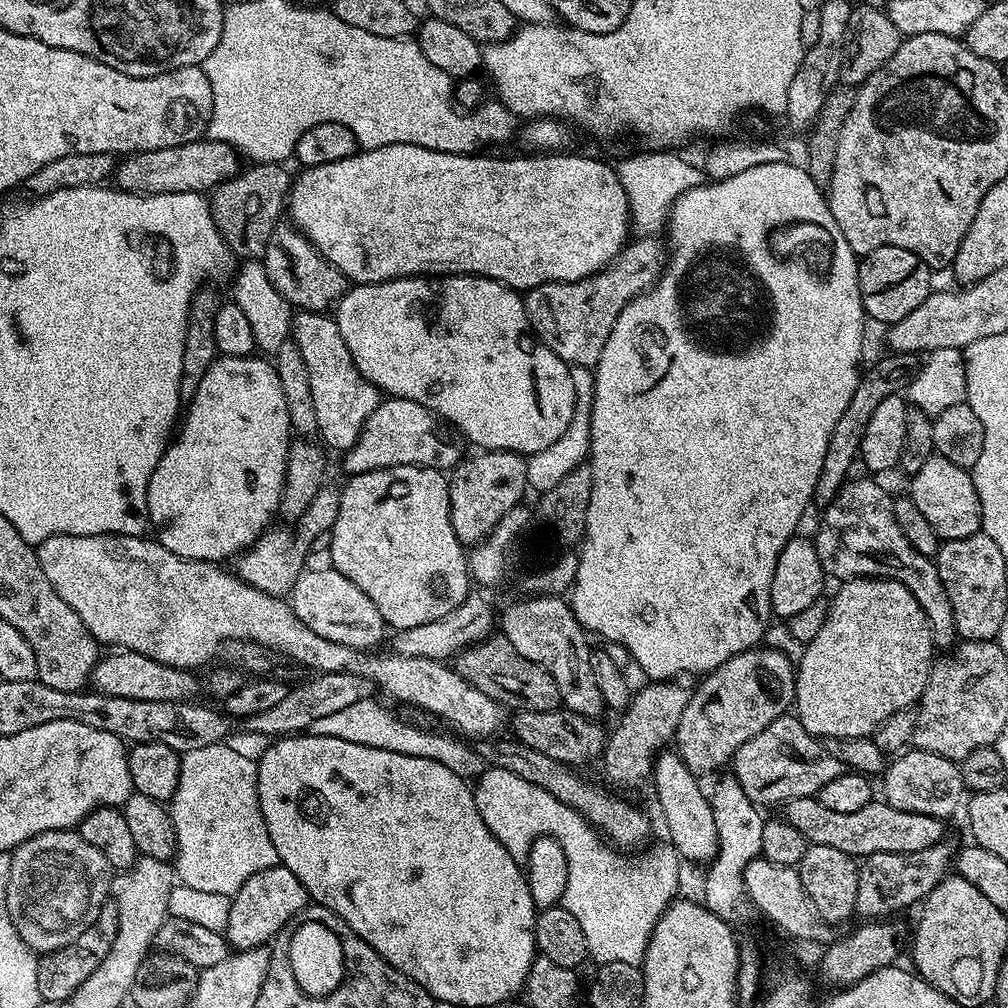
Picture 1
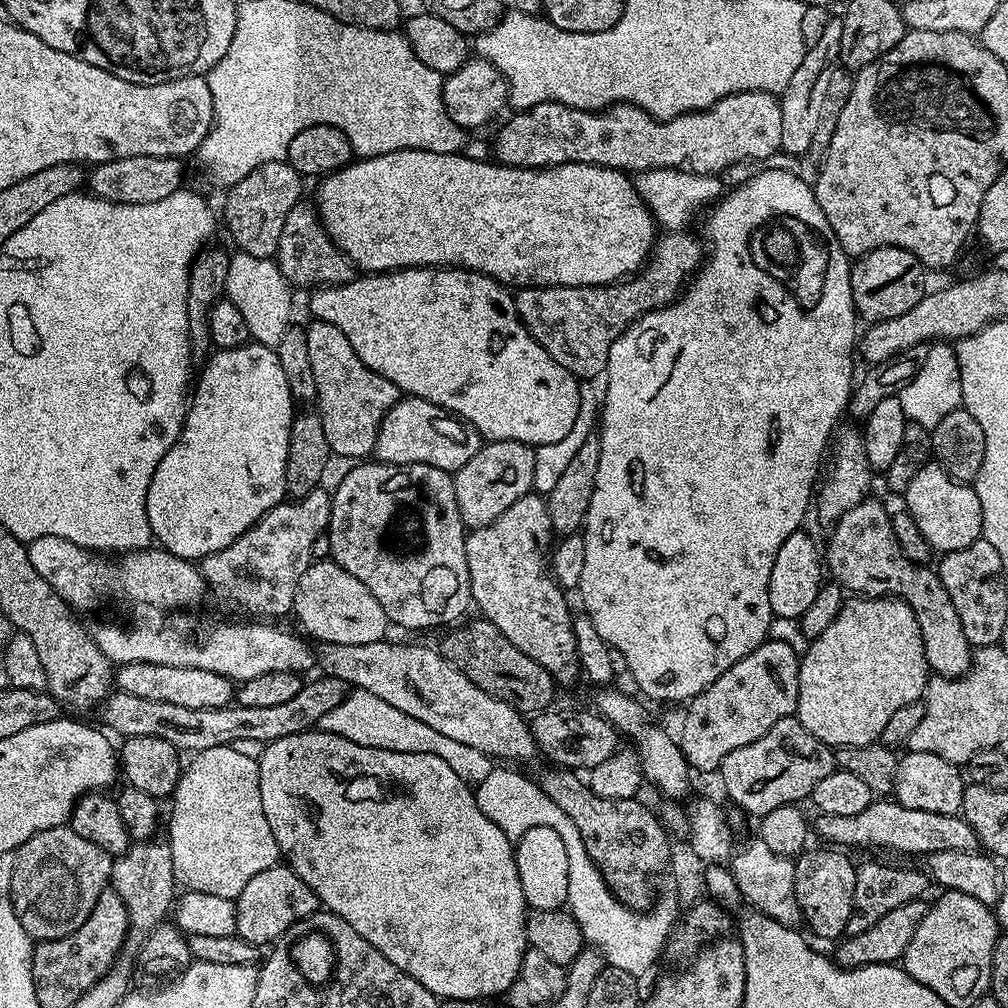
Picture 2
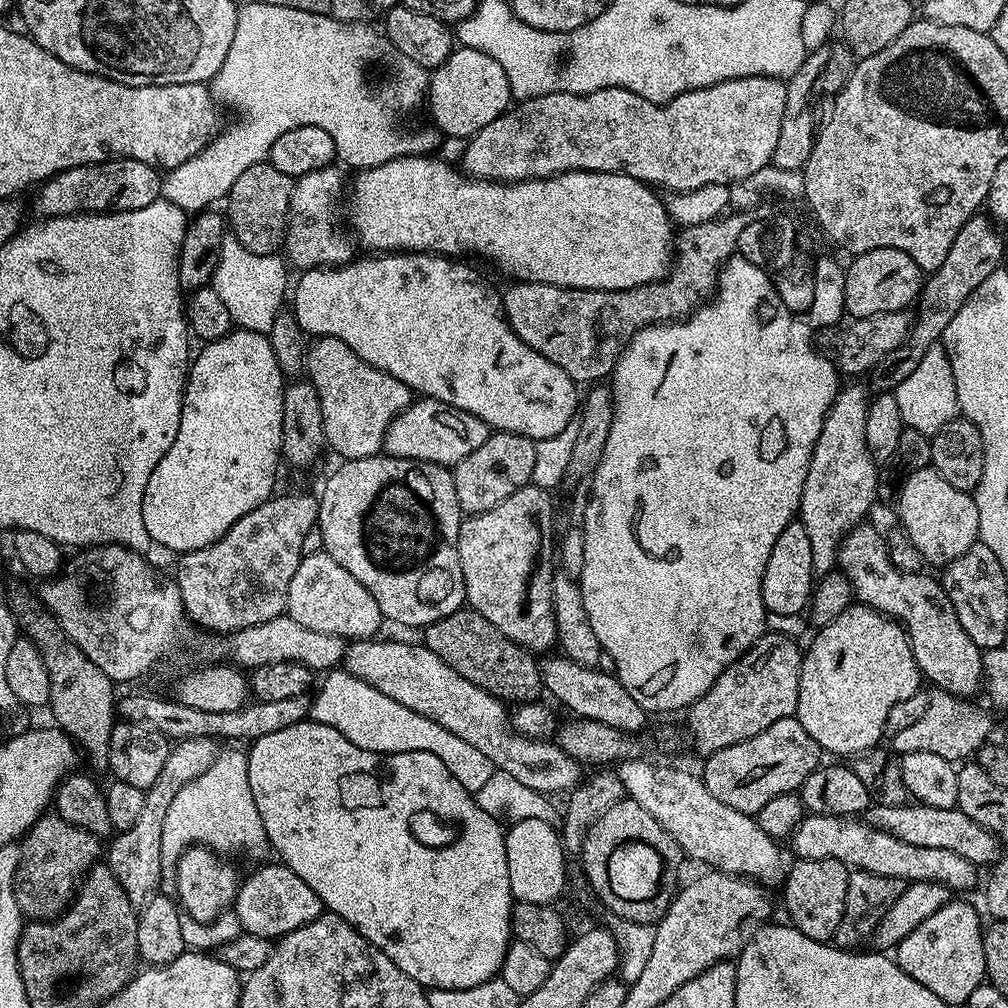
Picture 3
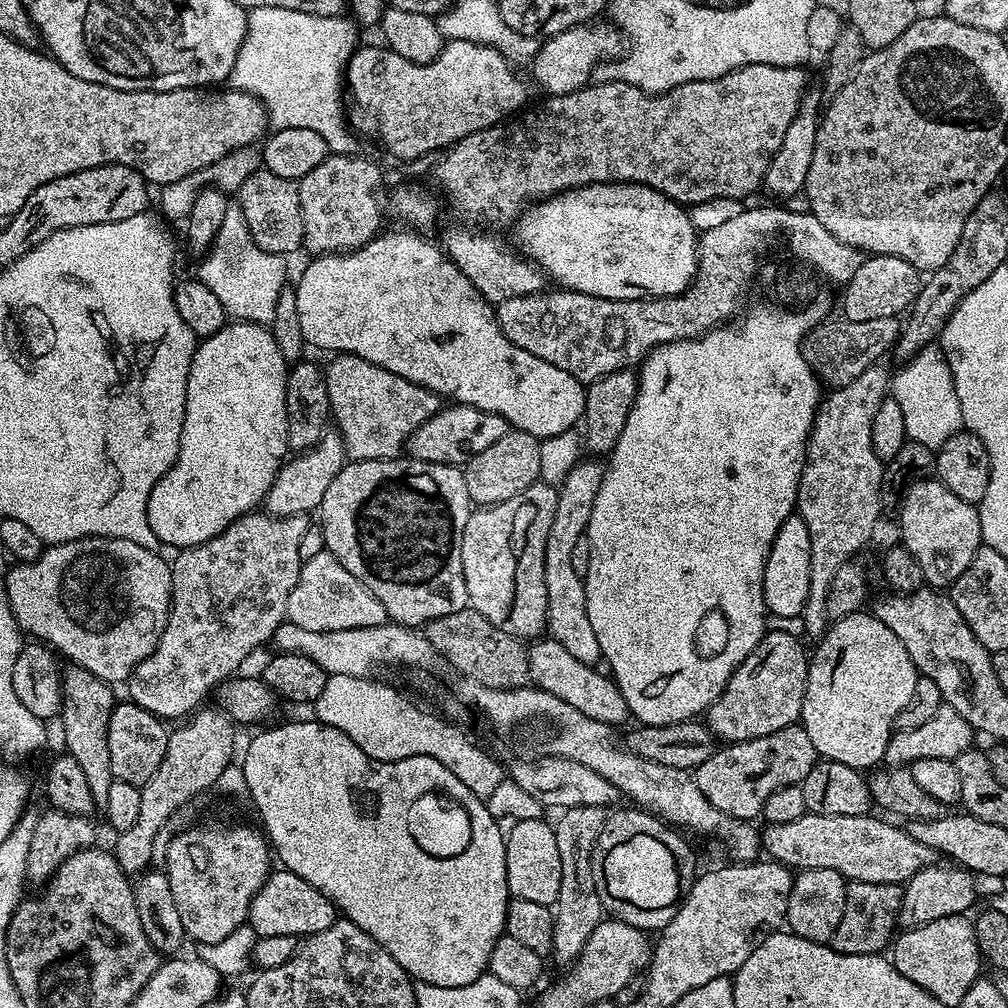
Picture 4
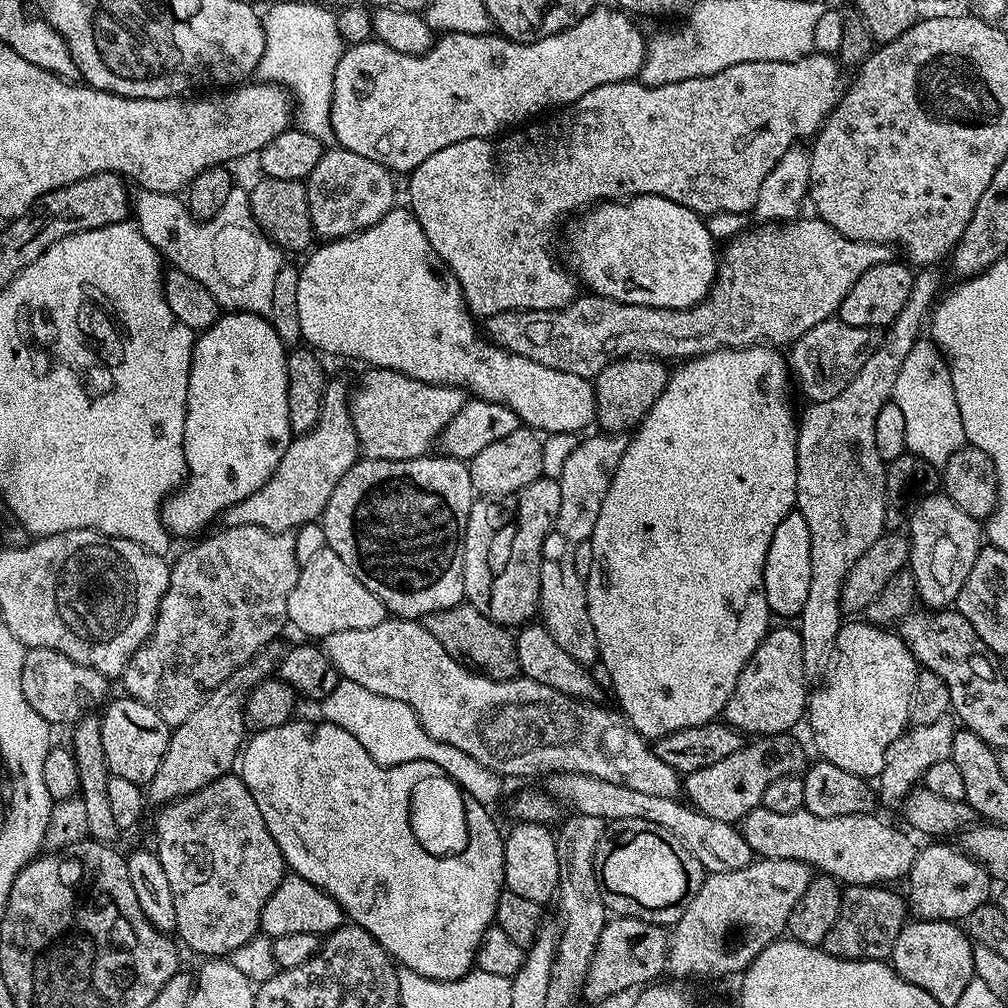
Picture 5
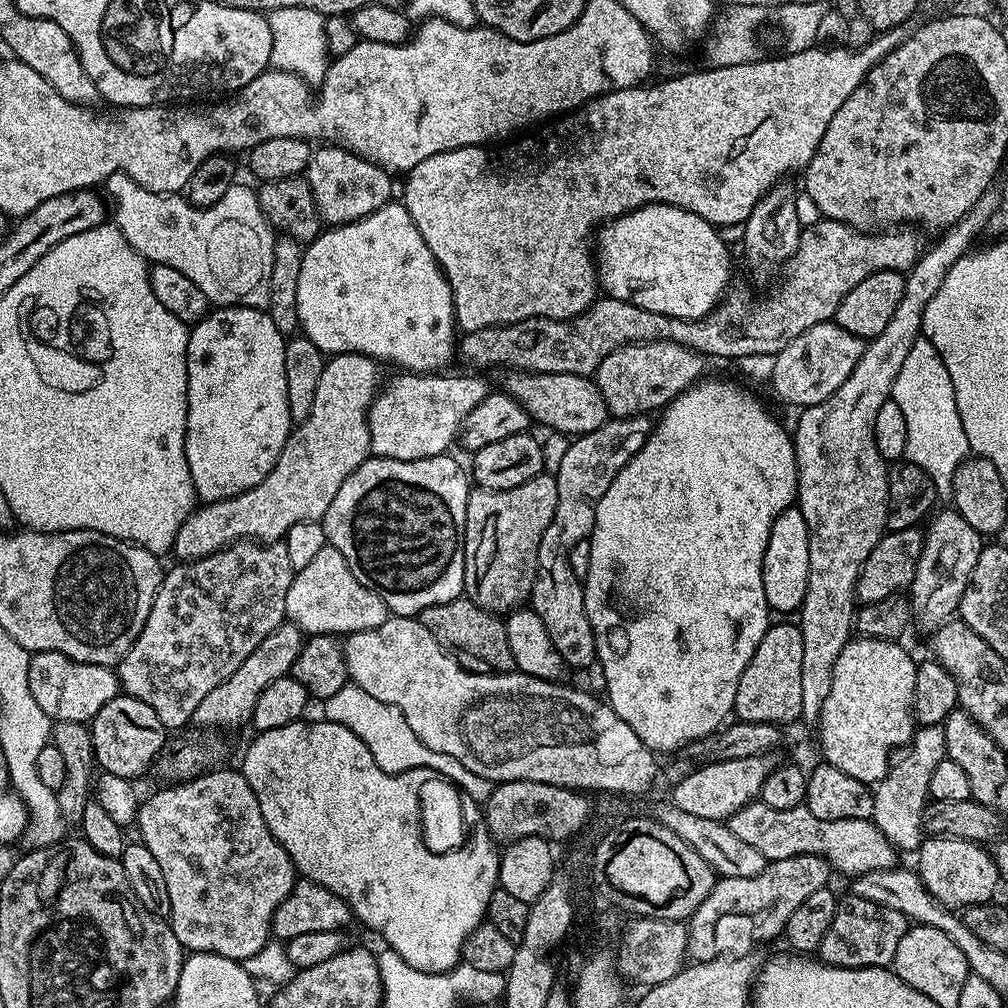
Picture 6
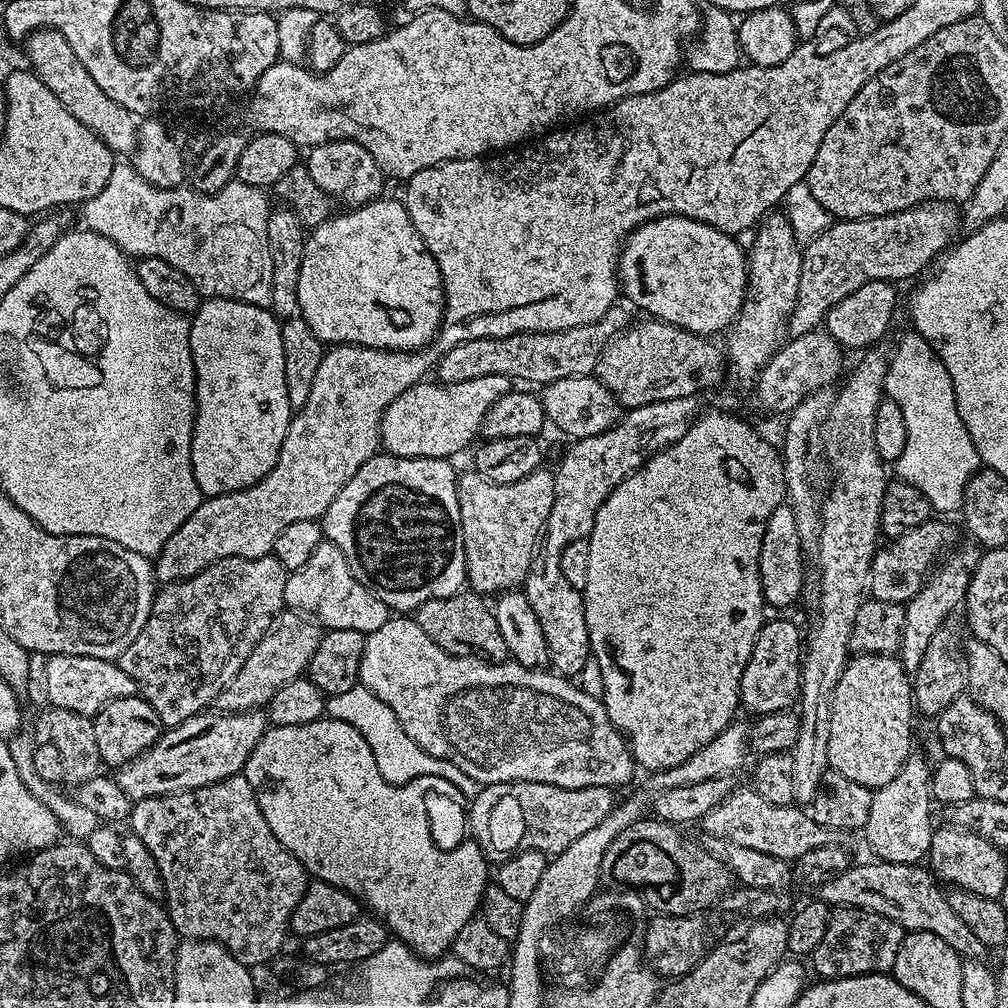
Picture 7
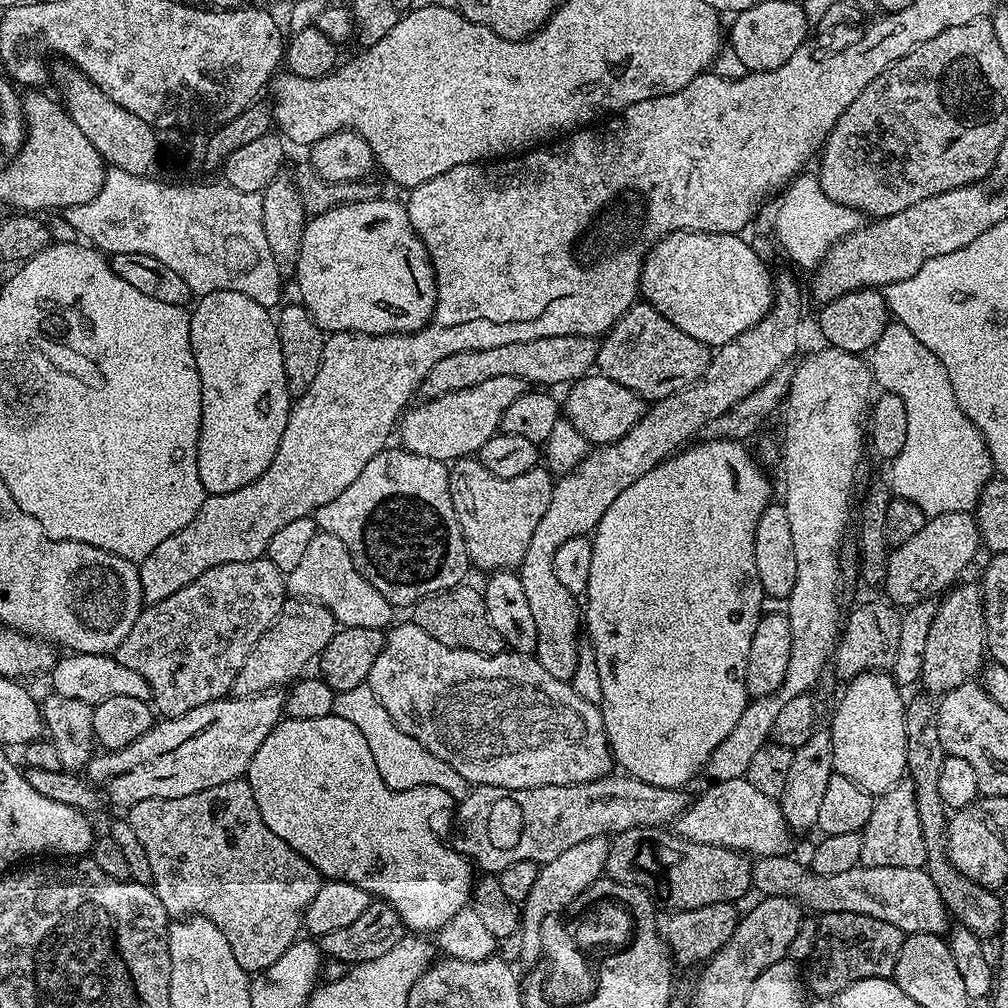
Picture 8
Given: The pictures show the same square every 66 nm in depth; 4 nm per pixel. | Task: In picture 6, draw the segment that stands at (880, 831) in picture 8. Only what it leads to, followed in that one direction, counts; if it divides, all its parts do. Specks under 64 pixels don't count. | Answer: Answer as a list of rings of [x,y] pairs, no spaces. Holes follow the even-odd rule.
[[[925,724],[917,727],[910,743],[893,755],[888,773],[875,785],[872,793],[874,814],[871,821],[901,853],[915,853],[926,839],[924,813],[930,803],[930,774],[934,774],[938,762],[945,759],[943,727],[939,724]]]

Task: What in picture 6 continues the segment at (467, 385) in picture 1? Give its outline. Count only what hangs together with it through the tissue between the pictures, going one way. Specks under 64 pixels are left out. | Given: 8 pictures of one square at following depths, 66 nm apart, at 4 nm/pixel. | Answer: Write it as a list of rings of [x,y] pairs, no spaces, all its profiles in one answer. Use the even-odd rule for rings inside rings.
[[[389,202],[383,204],[378,210],[374,210],[370,214],[366,214],[366,218],[361,220],[355,220],[349,224],[337,224],[329,227],[327,230],[321,231],[320,235],[312,241],[311,244],[304,248],[304,257],[302,258],[302,270],[298,274],[298,316],[300,317],[299,331],[310,338],[310,342],[314,342],[314,346],[318,346],[325,353],[335,354],[337,352],[357,352],[358,354],[366,354],[371,356],[373,360],[377,362],[383,362],[385,365],[397,364],[397,369],[407,370],[409,372],[418,372],[421,374],[436,374],[451,362],[452,356],[454,360],[454,353],[458,348],[458,329],[456,327],[456,315],[454,314],[454,298],[452,297],[452,291],[448,285],[448,280],[444,276],[444,271],[441,270],[439,262],[434,258],[434,254],[430,254],[430,246],[426,246],[426,238],[422,238],[422,234],[418,234],[418,226],[414,226],[414,218],[410,218],[410,214],[404,209],[403,203]],[[512,370],[507,373],[506,390],[516,398],[516,401],[528,412],[533,421],[545,424],[546,429],[553,433],[565,433],[575,438],[585,436],[590,430],[598,430],[610,418],[606,402],[598,390],[595,379],[579,376],[578,374],[550,374],[549,372],[526,372]]]

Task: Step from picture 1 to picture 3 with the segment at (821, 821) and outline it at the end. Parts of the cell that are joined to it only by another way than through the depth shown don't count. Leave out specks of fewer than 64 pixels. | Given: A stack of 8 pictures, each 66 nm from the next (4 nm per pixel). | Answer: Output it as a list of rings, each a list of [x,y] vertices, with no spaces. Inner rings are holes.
[[[876,802],[863,813],[862,819],[865,824],[874,826],[878,830],[886,830],[886,834],[894,834],[894,838],[902,838],[902,842],[910,842],[913,846],[950,850],[953,854],[962,854],[962,858],[977,866],[983,864],[992,866],[1002,855],[999,838],[990,834],[990,830],[982,830],[982,826],[974,822],[974,818],[966,818],[966,814],[962,814],[962,810],[958,807],[939,808],[919,802],[909,802],[902,806],[886,806]]]

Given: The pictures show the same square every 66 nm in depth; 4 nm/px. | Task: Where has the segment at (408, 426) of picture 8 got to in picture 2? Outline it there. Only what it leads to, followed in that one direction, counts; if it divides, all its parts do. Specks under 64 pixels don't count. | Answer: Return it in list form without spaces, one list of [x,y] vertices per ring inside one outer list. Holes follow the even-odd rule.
[[[313,319],[311,323],[312,325],[306,328],[304,337],[306,338],[306,350],[310,356],[310,370],[313,371],[314,386],[316,387],[314,404],[317,404],[315,407],[318,409],[322,422],[322,430],[326,434],[328,451],[333,457],[345,456],[346,459],[352,460],[348,462],[363,461],[373,455],[376,447],[376,435],[380,429],[382,418],[388,409],[393,408],[402,399],[402,390],[398,386],[394,386],[394,382],[382,378],[380,372],[371,372],[362,362],[362,358],[358,358],[358,354],[354,354],[354,346],[350,346],[350,342],[346,342],[346,334],[342,334],[342,330],[338,330],[338,326],[318,319]]]

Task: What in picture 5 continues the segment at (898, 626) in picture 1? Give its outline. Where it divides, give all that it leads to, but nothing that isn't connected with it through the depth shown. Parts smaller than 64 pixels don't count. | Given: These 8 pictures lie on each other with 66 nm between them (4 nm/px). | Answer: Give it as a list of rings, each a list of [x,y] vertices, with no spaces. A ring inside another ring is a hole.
[[[860,618],[853,620],[856,620],[853,624],[841,623],[838,638],[834,638],[834,650],[830,650],[822,677],[824,685],[817,692],[815,689],[808,698],[806,724],[812,727],[812,740],[820,751],[819,759],[834,762],[834,766],[842,766],[842,770],[850,770],[850,774],[876,778],[886,762],[890,742],[897,740],[909,727],[908,715],[918,665],[904,639],[895,631]]]

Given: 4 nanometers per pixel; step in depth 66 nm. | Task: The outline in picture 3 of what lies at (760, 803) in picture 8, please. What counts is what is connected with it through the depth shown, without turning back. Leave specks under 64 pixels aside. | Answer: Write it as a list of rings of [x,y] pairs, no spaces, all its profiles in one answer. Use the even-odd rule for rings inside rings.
[[[805,815],[804,821],[797,826],[790,837],[790,845],[799,859],[834,858],[842,862],[849,870],[878,874],[882,878],[898,878],[905,882],[934,882],[945,884],[956,894],[968,894],[976,884],[977,865],[970,863],[962,854],[953,854],[950,850],[937,850],[926,846],[913,846],[865,824],[860,818],[842,816]]]

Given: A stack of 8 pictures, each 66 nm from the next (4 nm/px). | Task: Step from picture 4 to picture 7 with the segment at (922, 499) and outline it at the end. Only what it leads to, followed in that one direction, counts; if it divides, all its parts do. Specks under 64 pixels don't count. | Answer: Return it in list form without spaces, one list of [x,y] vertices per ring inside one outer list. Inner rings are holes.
[[[968,542],[968,545],[957,556],[951,556],[949,555],[929,575],[928,580],[922,586],[922,590],[918,590],[918,594],[914,594],[914,598],[904,605],[904,629],[902,630],[898,659],[904,663],[904,668],[910,674],[915,674],[918,670],[934,634],[938,634],[938,630],[949,623],[948,615],[955,608],[959,609],[963,605],[964,596],[968,593],[968,587],[970,586],[972,571],[975,570],[976,564],[981,558],[981,553],[975,543]]]

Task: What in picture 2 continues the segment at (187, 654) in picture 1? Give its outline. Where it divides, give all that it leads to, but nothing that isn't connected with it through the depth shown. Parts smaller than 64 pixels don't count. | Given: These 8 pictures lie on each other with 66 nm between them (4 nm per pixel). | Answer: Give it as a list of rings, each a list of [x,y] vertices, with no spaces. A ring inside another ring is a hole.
[[[50,534],[27,541],[26,549],[30,566],[34,566],[34,570],[46,578],[46,582],[50,582],[53,590],[73,610],[96,608],[106,603],[108,596],[117,596],[132,604],[149,604],[152,608],[176,610],[179,604],[196,604],[206,596],[206,585],[200,576],[199,567],[193,561],[178,558],[159,546],[123,553],[117,564],[112,561],[115,559],[105,558],[90,548],[78,546],[74,540],[54,538]],[[385,638],[365,644],[320,644],[319,671],[322,670],[324,676],[343,680],[345,685],[353,689],[361,688],[370,694],[378,694],[382,702],[390,702],[390,706],[402,710],[402,714],[410,714],[410,718],[426,722],[426,726],[438,730],[438,734],[446,734],[446,738],[454,738],[454,742],[462,742],[462,746],[474,746],[474,750],[482,750],[482,754],[497,761],[516,762],[512,760],[528,760],[532,755],[537,755],[538,749],[529,721],[506,702],[474,686],[474,682],[470,682],[470,678],[466,678],[462,670],[458,670],[447,660],[443,651],[436,649],[435,652],[424,644],[391,644],[390,640]]]

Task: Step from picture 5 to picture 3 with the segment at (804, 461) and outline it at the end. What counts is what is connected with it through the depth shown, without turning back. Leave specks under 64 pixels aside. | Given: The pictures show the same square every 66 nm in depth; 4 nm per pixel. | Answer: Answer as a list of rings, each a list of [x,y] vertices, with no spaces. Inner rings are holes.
[[[852,382],[847,386],[841,387],[836,393],[836,401],[830,406],[830,410],[826,414],[826,418],[822,422],[822,434],[818,434],[818,442],[814,446],[814,454],[810,458],[810,466],[806,470],[806,482],[802,486],[802,498],[800,499],[800,511],[798,513],[799,523],[806,526],[806,534],[810,537],[810,558],[814,558],[814,573],[823,574],[831,572],[837,567],[836,555],[840,553],[840,543],[844,540],[851,528],[856,528],[860,524],[865,523],[868,511],[872,508],[872,503],[876,500],[876,471],[878,471],[878,465],[873,460],[870,450],[866,446],[866,414],[868,413],[868,406],[870,403],[870,392],[867,387],[863,388],[862,385],[856,384],[860,382]]]

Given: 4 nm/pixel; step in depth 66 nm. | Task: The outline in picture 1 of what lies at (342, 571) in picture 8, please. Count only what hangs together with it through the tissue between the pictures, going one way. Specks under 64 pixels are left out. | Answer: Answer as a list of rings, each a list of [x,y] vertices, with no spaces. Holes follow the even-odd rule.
[[[331,566],[311,568],[301,572],[292,587],[290,603],[294,614],[298,614],[301,622],[310,626],[314,634],[330,642],[361,650],[375,649],[375,644],[386,633],[378,606],[374,606],[374,602],[370,602],[370,598],[366,598],[366,594],[362,594],[362,590],[358,590],[358,586],[354,586],[354,582],[350,582],[350,578],[343,576],[338,569]]]

